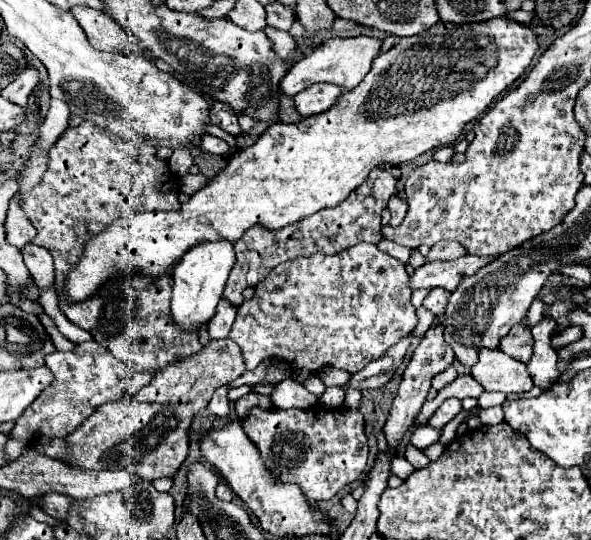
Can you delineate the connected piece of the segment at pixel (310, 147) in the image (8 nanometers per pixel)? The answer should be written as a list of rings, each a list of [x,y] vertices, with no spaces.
[[[506,18],[462,24],[462,34],[458,34],[454,26],[446,26],[440,34],[432,34],[428,30],[402,38],[388,52],[374,58],[366,80],[362,80],[358,88],[344,92],[330,110],[318,116],[314,114],[310,118],[302,118],[296,124],[272,124],[256,144],[234,156],[230,164],[186,204],[182,204],[180,210],[146,212],[114,220],[104,232],[86,244],[78,268],[66,276],[68,300],[86,300],[118,272],[142,272],[150,278],[156,278],[164,274],[168,266],[174,266],[188,248],[200,242],[224,238],[236,242],[248,228],[256,224],[262,224],[264,228],[282,228],[312,216],[322,208],[338,206],[368,178],[374,166],[408,162],[432,148],[456,142],[464,126],[488,110],[490,104],[528,70],[536,50],[536,34],[528,26]]]

